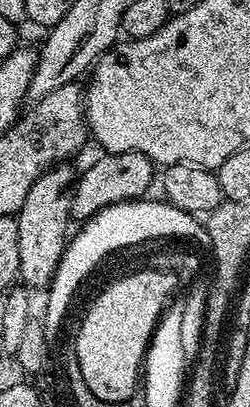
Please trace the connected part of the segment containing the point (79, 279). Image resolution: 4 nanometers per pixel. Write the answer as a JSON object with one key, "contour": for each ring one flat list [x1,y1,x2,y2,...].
{"contour":[[151,198,130,199,127,203,109,205,96,211,93,218,80,226,83,228,76,235,74,232,70,236,67,248,64,249,61,261,57,265,57,273,51,278,51,285,45,291,47,312,44,313,43,319,41,318,41,326,48,337,60,334,64,330,63,318,67,315,67,306,70,305,75,290,106,255,111,255,122,247,132,249,138,243,147,243,151,240,192,239,195,243,210,244,211,238,206,226,196,216,177,209,171,203]]}

